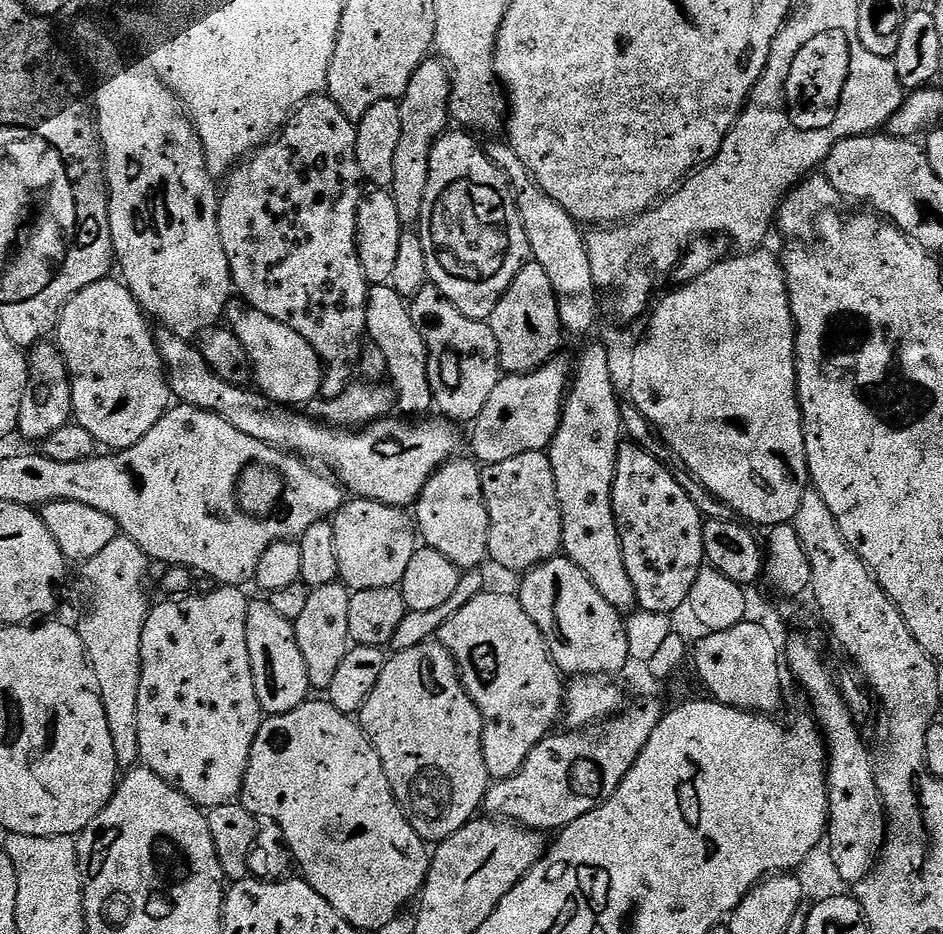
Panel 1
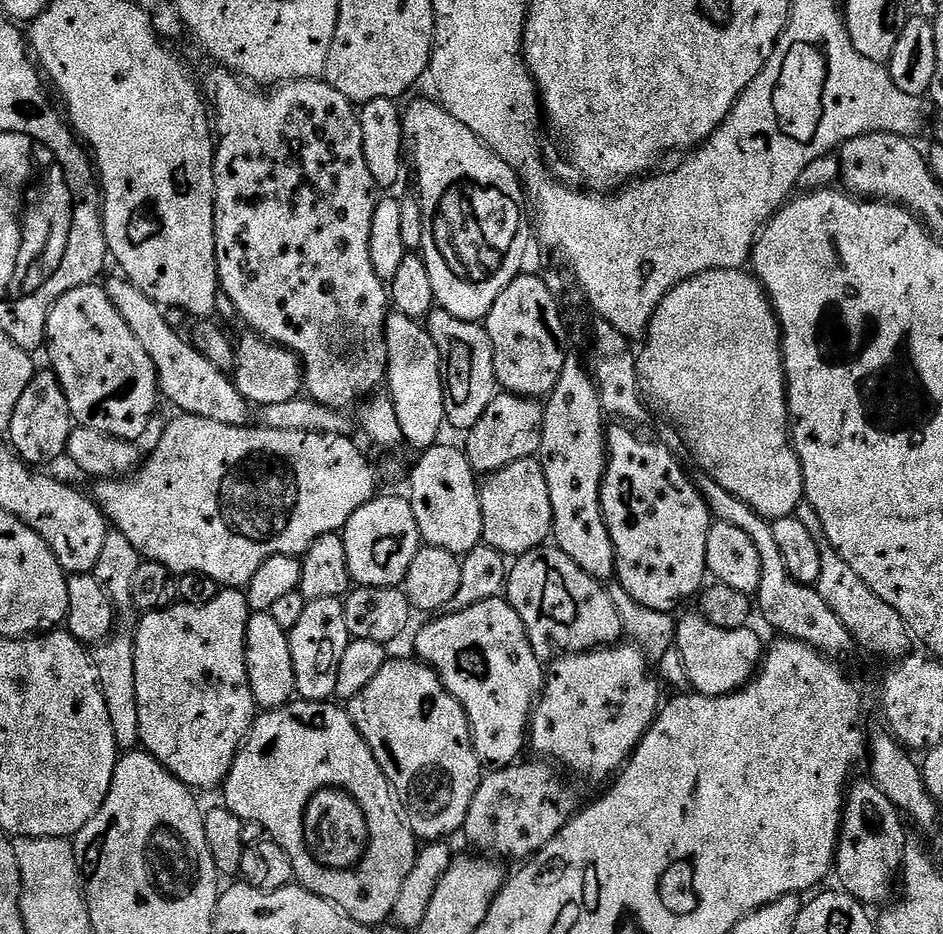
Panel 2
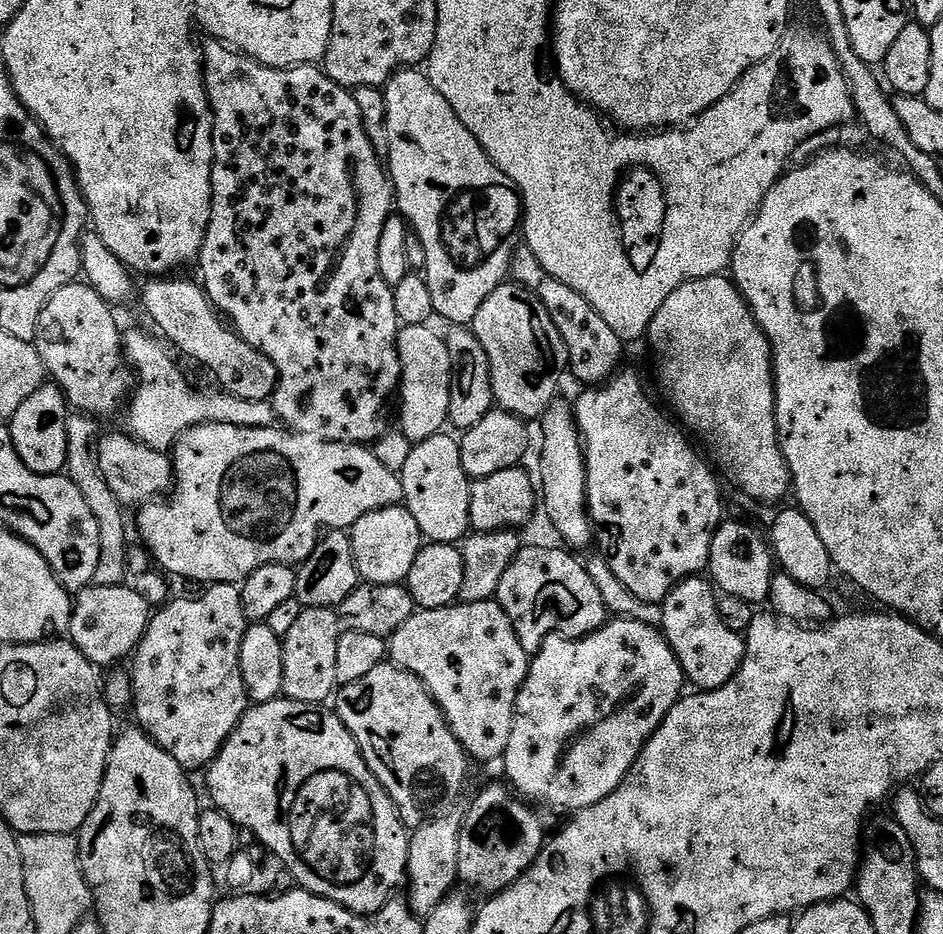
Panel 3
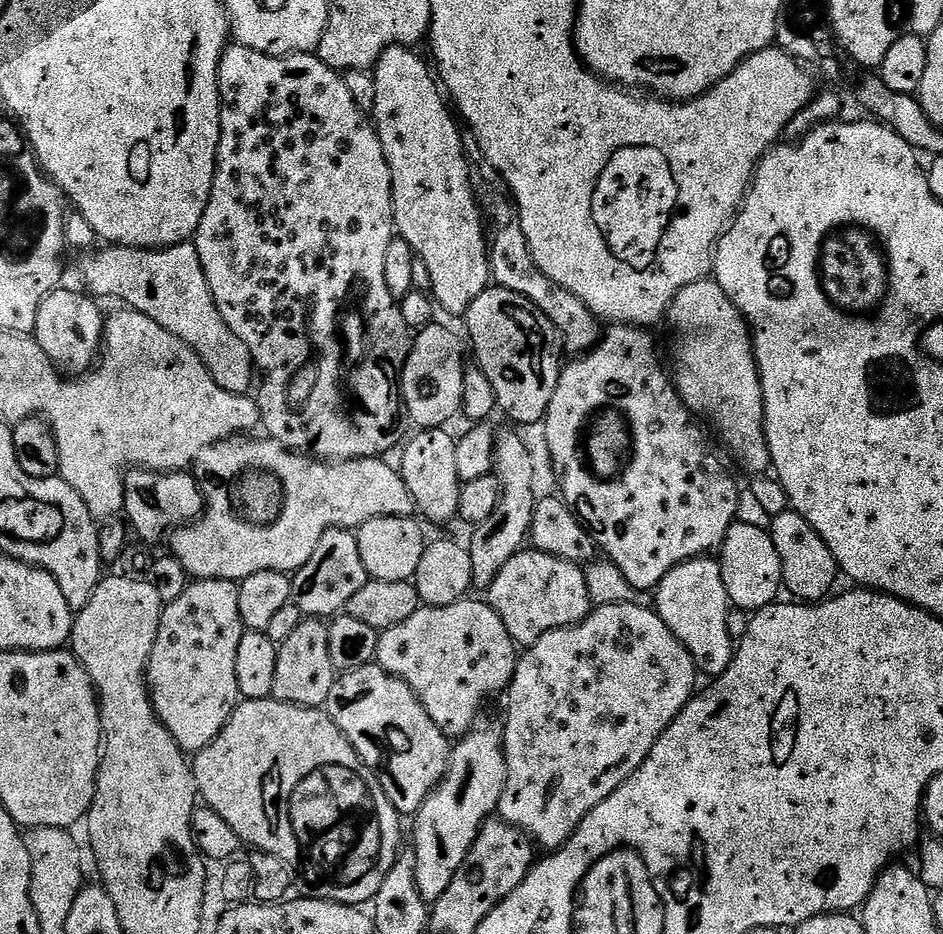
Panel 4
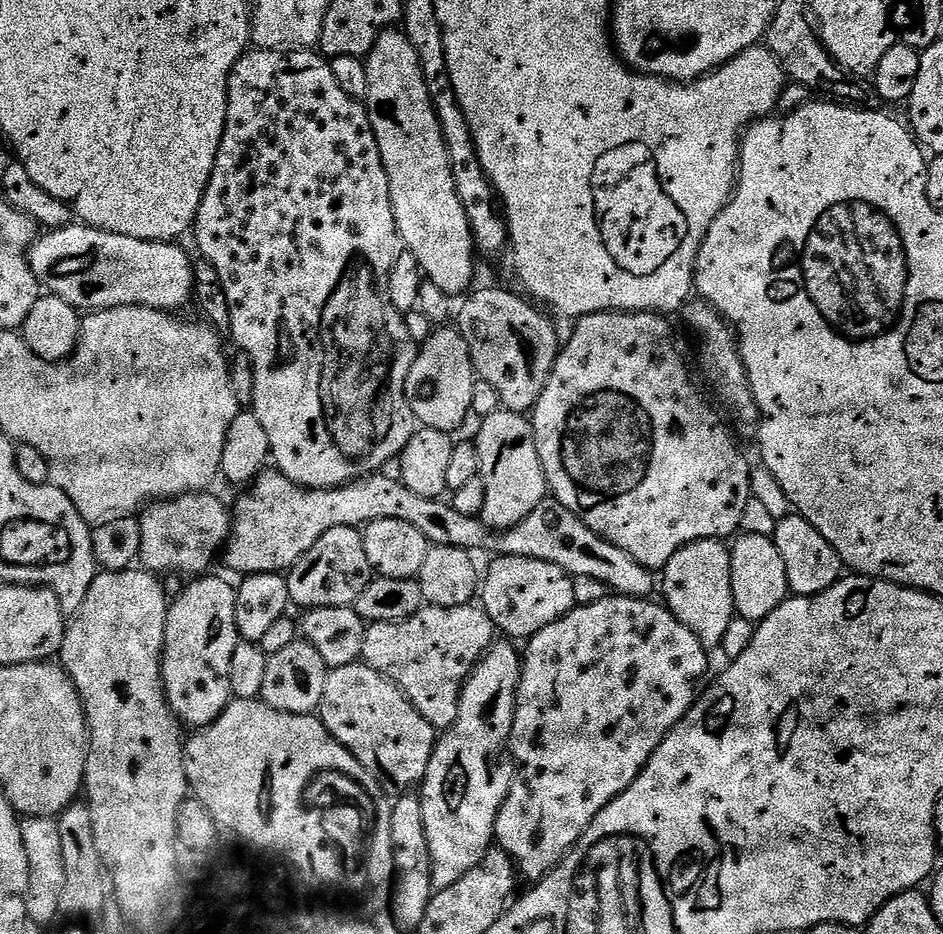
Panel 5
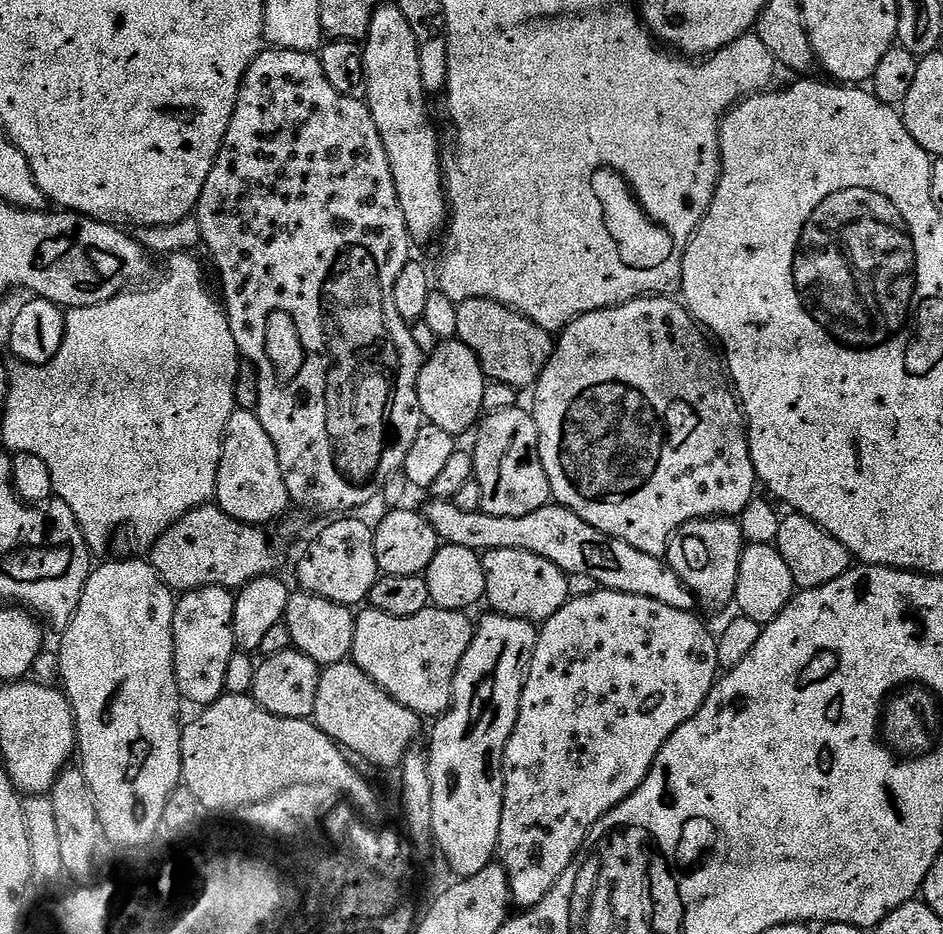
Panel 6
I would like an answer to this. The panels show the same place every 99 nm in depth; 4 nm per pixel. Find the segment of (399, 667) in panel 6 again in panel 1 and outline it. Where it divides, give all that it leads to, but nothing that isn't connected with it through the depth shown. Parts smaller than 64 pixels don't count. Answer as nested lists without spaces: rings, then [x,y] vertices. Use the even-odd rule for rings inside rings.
[[[485,590],[466,602],[454,618],[440,627],[438,640],[456,659],[460,681],[464,683],[474,706],[478,706],[478,714],[482,714],[482,750],[489,777],[493,781],[510,778],[524,765],[530,750],[534,750],[534,746],[538,746],[538,742],[545,740],[555,729],[552,727],[556,720],[558,724],[562,712],[566,684],[548,652],[544,635],[538,626],[534,626],[530,614],[526,614],[522,602],[515,595]]]

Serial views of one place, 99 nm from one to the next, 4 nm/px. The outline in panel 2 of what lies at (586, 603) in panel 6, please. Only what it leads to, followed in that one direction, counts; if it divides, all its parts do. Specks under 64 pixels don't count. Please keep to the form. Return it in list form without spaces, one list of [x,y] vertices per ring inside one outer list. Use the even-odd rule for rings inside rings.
[[[620,642],[591,652],[557,655],[547,665],[544,690],[532,710],[530,748],[541,752],[544,755],[541,757],[551,758],[557,765],[565,764],[574,775],[584,780],[607,781],[615,777],[635,752],[641,738],[648,733],[662,707],[661,681],[654,675],[653,669],[648,667],[650,661],[645,652],[632,642]]]

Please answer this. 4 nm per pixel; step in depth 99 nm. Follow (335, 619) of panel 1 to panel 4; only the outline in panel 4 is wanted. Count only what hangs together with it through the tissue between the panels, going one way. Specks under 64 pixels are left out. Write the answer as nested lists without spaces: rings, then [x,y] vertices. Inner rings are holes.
[[[306,618],[278,648],[278,666],[272,687],[272,696],[287,704],[300,704],[303,708],[318,708],[328,703],[332,685],[338,673],[330,662],[330,634],[328,624],[320,618]]]

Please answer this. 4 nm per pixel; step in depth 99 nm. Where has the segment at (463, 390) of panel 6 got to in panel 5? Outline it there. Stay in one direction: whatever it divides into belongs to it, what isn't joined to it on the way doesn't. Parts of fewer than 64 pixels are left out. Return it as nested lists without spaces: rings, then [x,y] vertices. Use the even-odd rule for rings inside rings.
[[[440,326],[433,331],[432,337],[419,345],[414,366],[410,366],[410,374],[406,378],[406,398],[410,402],[410,410],[416,415],[417,421],[423,427],[433,428],[439,432],[449,434],[455,433],[455,428],[460,428],[464,424],[464,419],[472,412],[472,399],[474,390],[478,383],[476,368],[472,364],[472,351],[468,349],[468,344],[464,337],[460,335],[455,327]]]

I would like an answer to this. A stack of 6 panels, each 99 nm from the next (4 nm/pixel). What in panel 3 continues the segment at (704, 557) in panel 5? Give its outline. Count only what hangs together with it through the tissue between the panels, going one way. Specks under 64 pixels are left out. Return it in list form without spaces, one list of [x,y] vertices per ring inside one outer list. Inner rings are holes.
[[[691,576],[689,580],[683,580],[678,586],[674,586],[674,590],[670,590],[662,607],[662,631],[682,666],[687,683],[697,684],[695,687],[700,690],[726,686],[726,682],[730,682],[730,678],[734,678],[736,671],[744,665],[746,640],[741,633],[730,630],[722,622],[718,614],[718,596],[713,585],[700,576]]]

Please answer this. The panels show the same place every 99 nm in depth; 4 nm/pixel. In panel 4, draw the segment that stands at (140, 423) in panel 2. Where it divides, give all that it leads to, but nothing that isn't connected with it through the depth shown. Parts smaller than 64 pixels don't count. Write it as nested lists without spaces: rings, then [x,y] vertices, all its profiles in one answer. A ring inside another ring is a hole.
[[[61,286],[45,298],[42,306],[38,306],[34,333],[36,341],[52,365],[64,374],[83,374],[89,371],[101,351],[104,339],[105,313],[100,313],[96,305],[99,303],[91,295],[80,292],[71,292],[67,286]]]

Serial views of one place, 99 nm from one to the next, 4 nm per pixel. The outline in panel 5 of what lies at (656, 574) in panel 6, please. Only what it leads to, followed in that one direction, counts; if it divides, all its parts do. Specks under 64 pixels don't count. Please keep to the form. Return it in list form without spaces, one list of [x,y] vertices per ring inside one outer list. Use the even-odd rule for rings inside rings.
[[[265,470],[252,481],[250,487],[236,500],[236,508],[231,509],[232,513],[232,535],[228,537],[228,543],[222,552],[222,560],[225,560],[234,571],[239,574],[262,574],[263,572],[287,573],[299,560],[326,534],[326,530],[334,530],[338,526],[347,528],[360,528],[367,526],[374,520],[401,520],[410,522],[422,534],[432,546],[454,546],[455,548],[485,548],[492,552],[493,557],[517,556],[518,558],[534,558],[542,562],[550,562],[558,566],[563,572],[571,577],[585,576],[596,578],[602,582],[613,593],[622,596],[635,596],[637,598],[648,598],[652,592],[653,573],[643,568],[637,560],[632,560],[626,550],[618,550],[610,542],[606,542],[590,526],[586,526],[562,502],[546,498],[518,526],[508,528],[505,532],[498,532],[488,528],[480,521],[479,516],[470,514],[458,514],[454,506],[444,498],[422,498],[422,494],[414,494],[403,482],[391,481],[383,474],[365,476],[362,480],[354,480],[345,484],[342,488],[303,488],[301,484],[290,482],[281,472]]]

